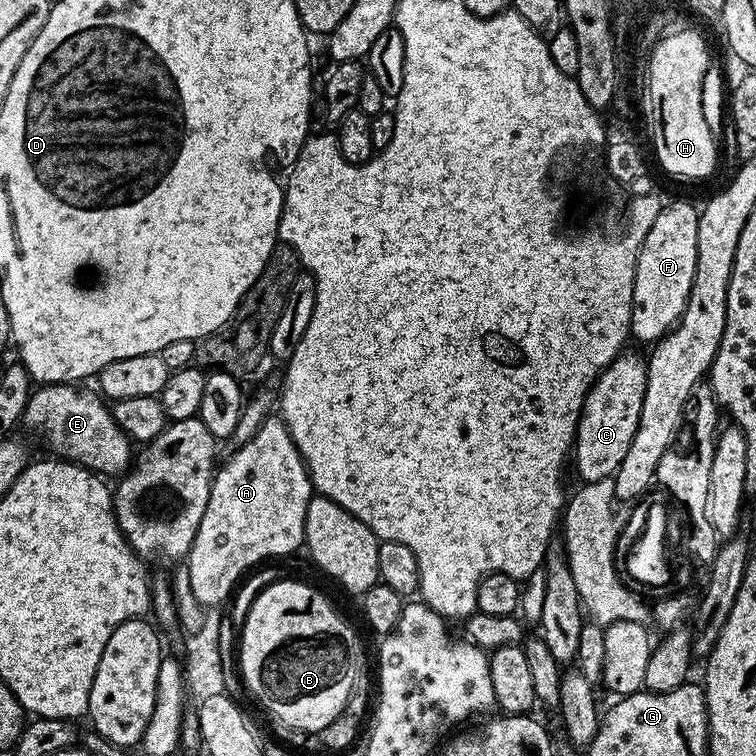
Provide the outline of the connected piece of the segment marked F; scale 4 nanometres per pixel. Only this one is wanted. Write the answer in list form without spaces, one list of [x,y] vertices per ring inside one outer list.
[[[676,200],[673,204],[665,203],[658,218],[654,218],[654,226],[650,226],[650,234],[646,234],[636,256],[630,329],[633,341],[636,339],[647,346],[655,345],[657,340],[675,328],[684,313],[696,273],[700,214],[701,209],[695,208],[690,201]]]

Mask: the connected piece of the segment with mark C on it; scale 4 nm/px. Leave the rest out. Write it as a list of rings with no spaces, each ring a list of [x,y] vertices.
[[[621,351],[601,370],[584,399],[574,441],[576,472],[581,481],[615,477],[622,458],[626,458],[626,450],[630,450],[630,442],[634,442],[638,418],[642,418],[642,398],[646,398],[648,366],[643,355],[635,356],[628,351]]]

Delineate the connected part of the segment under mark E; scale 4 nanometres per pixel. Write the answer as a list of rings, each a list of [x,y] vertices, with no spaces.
[[[75,383],[46,384],[37,387],[28,399],[24,411],[23,427],[37,432],[48,443],[49,453],[63,458],[89,472],[95,472],[101,477],[119,477],[128,471],[134,460],[133,441],[114,422],[112,409],[95,391],[83,392],[83,387]]]

